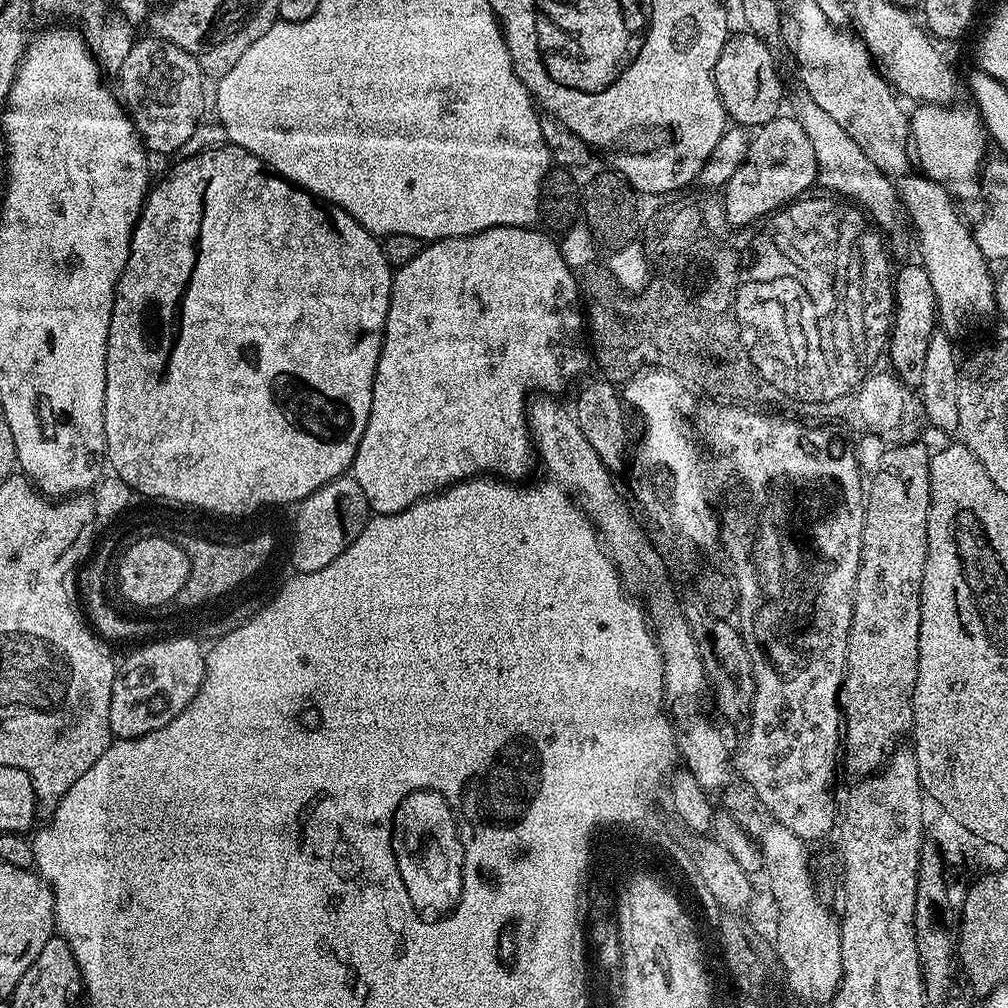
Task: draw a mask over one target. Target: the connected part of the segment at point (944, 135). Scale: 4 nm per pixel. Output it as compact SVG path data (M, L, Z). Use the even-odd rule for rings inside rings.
M927 102L921 103L920 108L915 113L914 111L910 116L910 140L914 145L914 156L917 161L921 160L924 164L932 164L930 169L930 175L932 179L943 182L953 193L957 192L960 188L960 184L964 184L964 188L968 188L968 184L978 184L978 177L982 172L982 165L985 163L986 155L984 156L984 140L986 142L986 131L983 121L980 119L980 115L975 107L968 106L968 108L952 108L956 106L949 106L948 104L930 104Z

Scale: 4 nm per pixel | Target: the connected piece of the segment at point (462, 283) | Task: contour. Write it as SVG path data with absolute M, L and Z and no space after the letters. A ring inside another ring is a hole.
M494 226L481 232L475 232L469 236L455 236L445 240L434 240L425 243L424 249L418 254L418 258L406 262L406 266L395 269L392 278L392 293L390 294L390 306L386 314L384 323L384 341L380 347L380 357L376 367L376 381L372 387L372 405L370 406L370 418L366 422L366 430L362 434L362 442L358 442L358 454L354 458L350 469L350 475L353 480L358 482L358 486L364 495L365 505L372 508L374 513L381 516L392 516L396 512L404 512L407 508L412 508L419 500L427 500L428 497L443 493L445 488L451 488L454 484L461 484L464 480L483 477L485 474L495 474L508 482L520 482L524 475L532 468L532 454L534 458L534 441L533 435L529 429L528 407L523 403L525 389L532 387L559 387L568 379L568 376L576 375L581 368L585 366L585 355L581 347L581 330L580 330L580 312L577 312L578 305L582 302L581 291L577 284L575 271L569 268L568 263L564 260L564 254L561 245L549 233L543 230L537 230L533 227L519 228L518 226Z

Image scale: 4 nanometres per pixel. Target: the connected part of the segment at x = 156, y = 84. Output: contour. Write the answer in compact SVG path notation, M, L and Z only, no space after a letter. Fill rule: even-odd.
M148 34L145 40L137 39L120 68L118 79L122 103L149 153L175 153L202 123L200 111L204 108L206 76L185 48L155 34Z

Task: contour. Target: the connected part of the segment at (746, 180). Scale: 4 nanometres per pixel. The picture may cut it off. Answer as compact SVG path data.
M777 116L773 123L763 125L749 139L744 163L740 164L738 170L734 170L734 174L730 174L730 178L724 183L722 199L728 220L761 213L771 217L777 211L780 200L787 199L792 193L799 198L803 197L809 191L807 188L817 183L814 146L810 146L810 138L797 120L788 117L788 124L786 116Z

